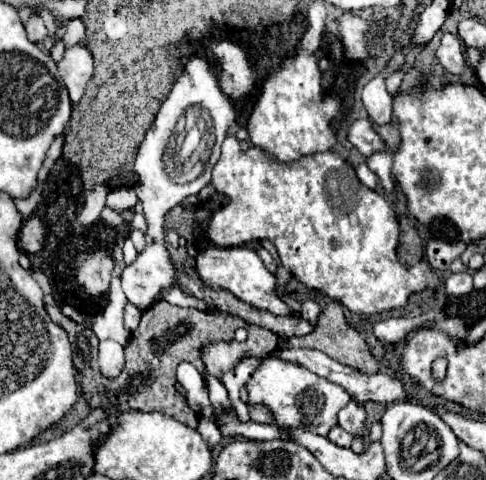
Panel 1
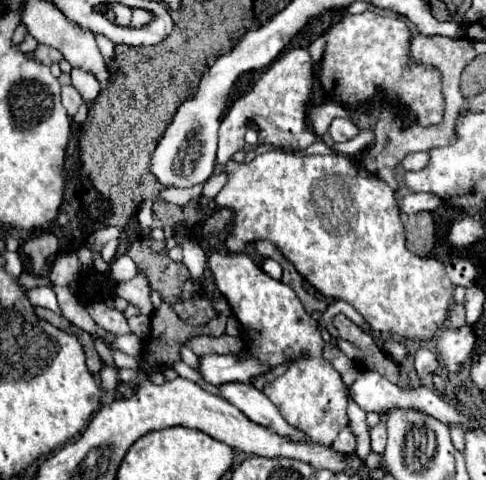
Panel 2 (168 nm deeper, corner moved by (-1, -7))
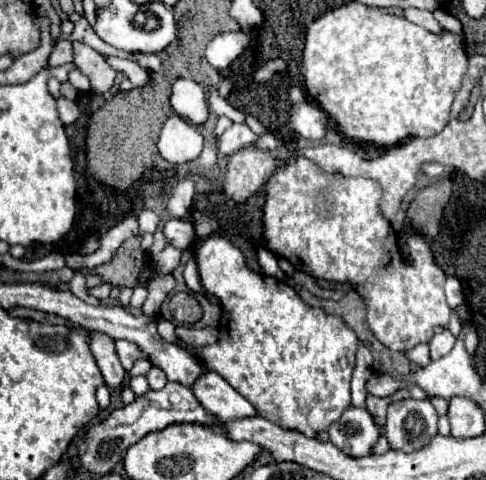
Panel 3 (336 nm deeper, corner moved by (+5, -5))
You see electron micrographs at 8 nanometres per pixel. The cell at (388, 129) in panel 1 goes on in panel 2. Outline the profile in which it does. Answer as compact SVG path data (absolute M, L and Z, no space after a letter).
M410 153L402 159L402 167L406 171L420 171L422 167L426 167L428 163L428 155L426 153Z

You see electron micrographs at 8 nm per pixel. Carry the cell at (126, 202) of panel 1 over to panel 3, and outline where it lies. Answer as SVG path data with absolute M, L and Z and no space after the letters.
M76 273L76 275L74 275L74 279L70 281L70 291L72 291L78 299L82 299L82 301L86 301L86 303L90 303L90 305L98 305L98 303L100 303L96 297L92 297L92 295L88 293L88 289L86 289L86 277L84 277L82 273Z

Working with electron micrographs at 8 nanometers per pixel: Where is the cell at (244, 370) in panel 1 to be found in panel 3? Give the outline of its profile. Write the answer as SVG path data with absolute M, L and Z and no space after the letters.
M118 339L118 343L116 343L116 353L118 353L118 359L120 359L120 363L122 363L122 367L124 367L126 371L132 367L132 363L134 363L136 359L146 357L134 343L122 341L122 339Z

